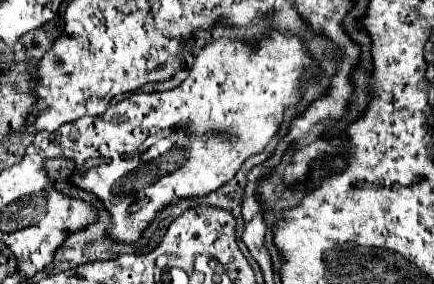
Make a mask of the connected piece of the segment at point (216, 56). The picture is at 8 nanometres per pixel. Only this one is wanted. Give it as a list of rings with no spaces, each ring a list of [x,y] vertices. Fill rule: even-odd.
[[[270,33],[270,35],[266,35],[266,37],[262,37],[260,39],[260,45],[252,45],[252,43],[246,43],[246,41],[230,41],[230,39],[218,39],[216,43],[210,43],[210,45],[206,45],[202,51],[200,51],[200,55],[196,57],[196,63],[194,63],[194,67],[190,69],[190,75],[188,75],[188,79],[180,85],[180,87],[176,87],[176,89],[172,89],[172,91],[164,91],[164,93],[134,93],[134,95],[130,95],[128,99],[124,99],[124,101],[120,101],[116,105],[110,105],[105,113],[102,115],[98,115],[98,117],[82,117],[82,119],[78,119],[78,121],[72,121],[72,123],[76,123],[76,147],[68,147],[66,151],[70,153],[70,155],[62,155],[64,159],[70,159],[70,161],[74,161],[74,173],[68,177],[68,181],[74,185],[74,187],[78,187],[78,189],[82,189],[82,191],[86,191],[86,193],[92,193],[94,197],[98,197],[100,201],[102,201],[102,205],[106,207],[106,211],[110,213],[110,229],[106,231],[108,233],[108,237],[112,239],[112,241],[118,241],[118,243],[136,243],[136,241],[140,241],[142,239],[142,235],[144,235],[144,231],[150,227],[150,223],[154,221],[154,217],[172,201],[172,199],[192,199],[192,197],[204,197],[204,195],[208,195],[208,193],[212,193],[212,191],[216,191],[220,185],[224,185],[224,183],[228,183],[232,177],[234,177],[234,173],[238,171],[238,167],[250,157],[250,155],[256,155],[256,153],[260,153],[264,147],[266,147],[266,143],[278,133],[278,129],[280,129],[280,123],[282,123],[282,115],[284,115],[284,111],[286,111],[286,107],[290,107],[290,105],[296,105],[298,103],[298,95],[300,95],[300,77],[302,77],[302,73],[308,69],[312,65],[312,59],[308,57],[308,51],[306,51],[306,47],[304,47],[304,43],[302,43],[302,39],[300,37],[288,37],[288,35],[282,35],[282,33]]]

